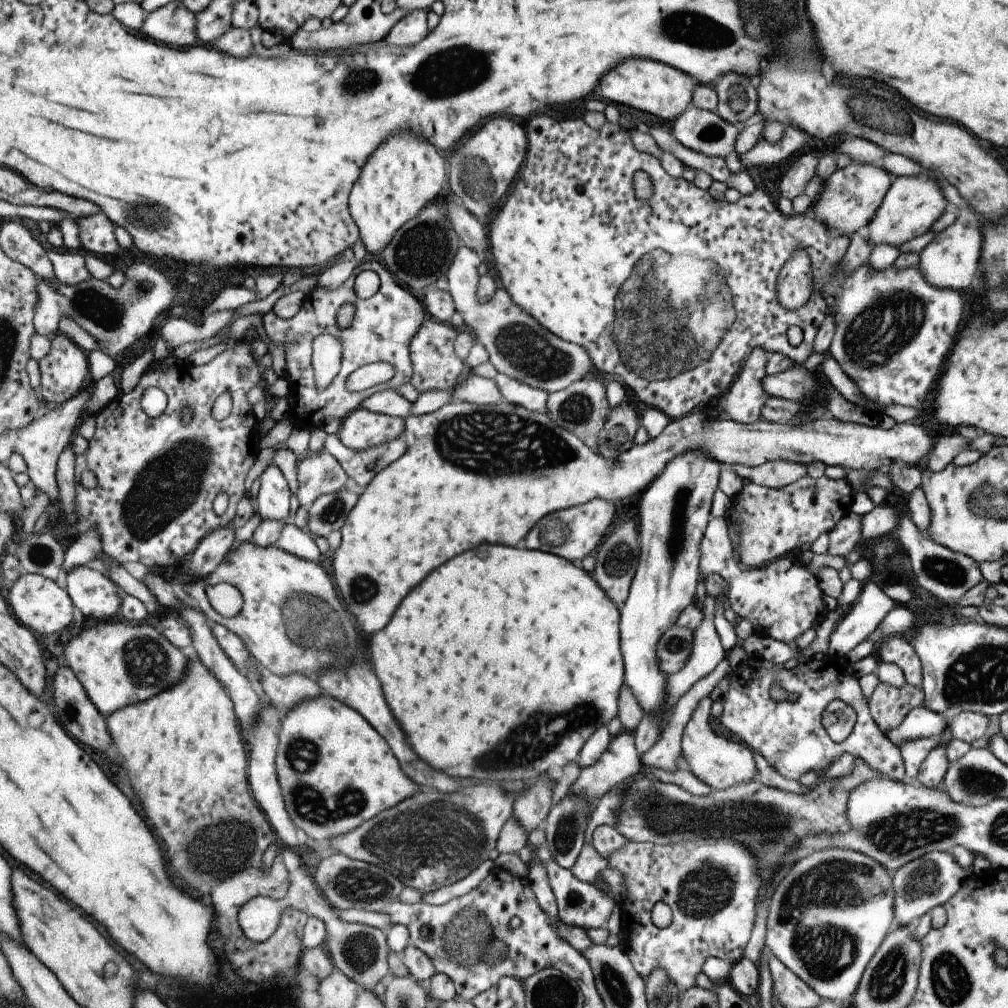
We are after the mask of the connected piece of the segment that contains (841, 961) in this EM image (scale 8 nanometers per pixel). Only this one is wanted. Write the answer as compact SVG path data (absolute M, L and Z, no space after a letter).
M837 848L823 850L801 858L799 864L789 868L777 882L777 888L769 900L765 952L785 964L795 976L799 976L809 988L813 988L821 996L821 1000L849 1004L859 986L863 970L893 928L893 922L893 874L865 854Z

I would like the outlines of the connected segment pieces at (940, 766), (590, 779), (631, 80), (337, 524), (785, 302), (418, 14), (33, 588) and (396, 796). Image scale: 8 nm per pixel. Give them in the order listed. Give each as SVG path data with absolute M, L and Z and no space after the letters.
M947 724L945 728L945 742L939 742L927 756L925 760L921 762L921 768L919 768L919 774L915 778L915 784L919 786L925 786L925 788L931 788L935 790L937 784L945 778L945 772L949 768L949 758L947 758L947 748L949 748L949 742L953 740L953 734L951 734L951 728Z
M623 730L619 736L611 738L609 746L595 764L581 768L581 774L569 792L577 792L595 804L595 800L609 792L615 784L635 776L639 770L641 756L637 754L633 732Z
M625 60L623 64L615 66L611 70L611 76L607 76L607 80L603 80L599 86L603 86L599 88L599 96L607 104L625 104L629 108L653 114L661 120L673 120L679 118L687 106L691 106L697 82L689 74L655 60Z
M341 490L335 494L321 496L313 508L311 508L311 524L309 532L317 536L329 536L335 530L343 530L349 516L355 512L357 504L361 500L361 494L351 492L351 490Z
M797 250L781 268L777 278L777 298L781 308L797 310L809 300L813 290L811 262L807 252Z
M413 10L407 18L403 18L391 34L385 38L389 44L407 48L423 42L429 36L429 22L427 22L427 10Z
M23 574L21 580L13 584L9 592L9 606L23 624L27 624L31 630L41 632L43 638L53 632L59 634L61 630L69 628L73 620L77 622L77 606L65 584L49 580L47 576L39 576L39 574Z
M321 692L319 698L303 700L299 706L295 706L295 710L283 716L281 748L277 754L279 782L293 822L309 836L309 840L329 840L333 836L347 834L365 820L371 820L379 812L397 806L417 792L417 784L405 776L399 760L379 730L363 712L345 704L343 700Z

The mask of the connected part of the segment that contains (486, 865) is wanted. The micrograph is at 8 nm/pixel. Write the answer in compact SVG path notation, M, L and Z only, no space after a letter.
M487 860L487 862L483 862L471 876L467 876L467 878L461 880L461 882L457 882L455 886L443 886L443 888L437 890L437 892L425 894L425 902L427 902L427 904L433 904L433 906L443 906L443 904L449 904L449 902L455 900L455 898L463 898L463 896L467 896L469 892L473 892L475 888L479 888L479 886L485 882L485 878L491 876L491 872L493 872L495 868L497 868L495 860Z

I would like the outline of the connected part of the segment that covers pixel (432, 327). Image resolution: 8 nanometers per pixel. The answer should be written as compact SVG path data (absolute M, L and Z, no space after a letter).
M431 318L431 320L427 320L427 324L423 324L419 334L415 336L415 340L411 344L415 376L411 382L419 388L421 394L451 392L459 386L457 382L465 370L465 362L455 354L455 338L459 338L459 332L461 332L459 328L453 328L451 324L443 324L439 320Z

